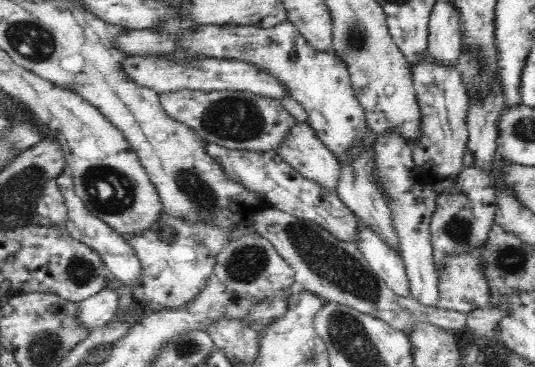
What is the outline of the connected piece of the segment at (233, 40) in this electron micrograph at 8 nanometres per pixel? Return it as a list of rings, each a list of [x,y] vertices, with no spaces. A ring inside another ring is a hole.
[[[286,20],[270,29],[254,25],[197,26],[182,35],[168,35],[157,30],[125,30],[118,37],[118,48],[129,56],[146,54],[171,54],[182,50],[202,54],[208,58],[232,58],[254,64],[282,81],[293,99],[300,103],[308,114],[308,124],[341,163],[354,143],[374,143],[375,134],[367,124],[365,111],[356,96],[346,62],[334,51],[322,51],[306,42],[292,22]]]

